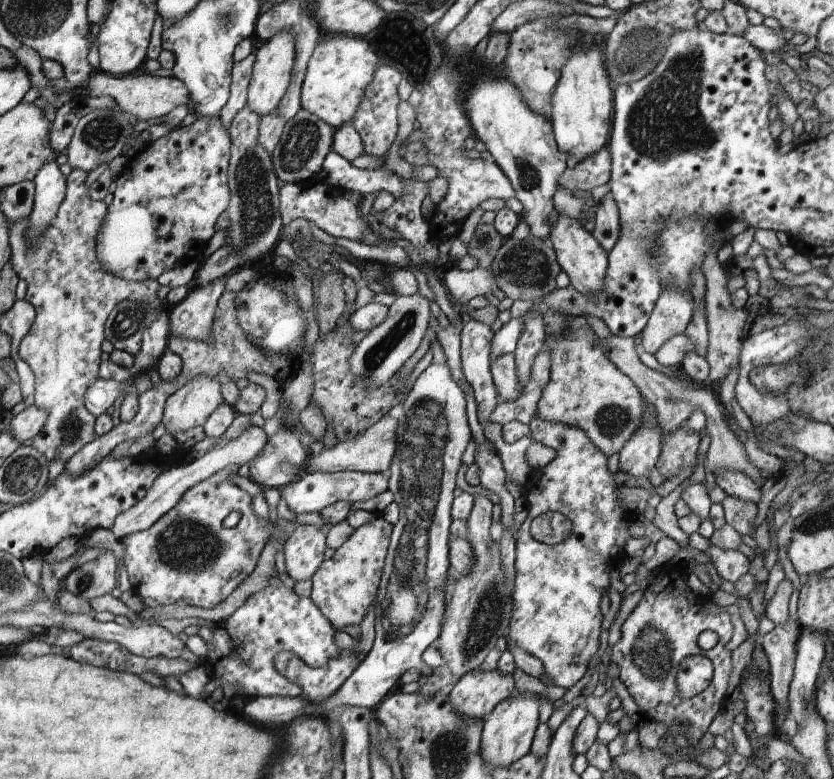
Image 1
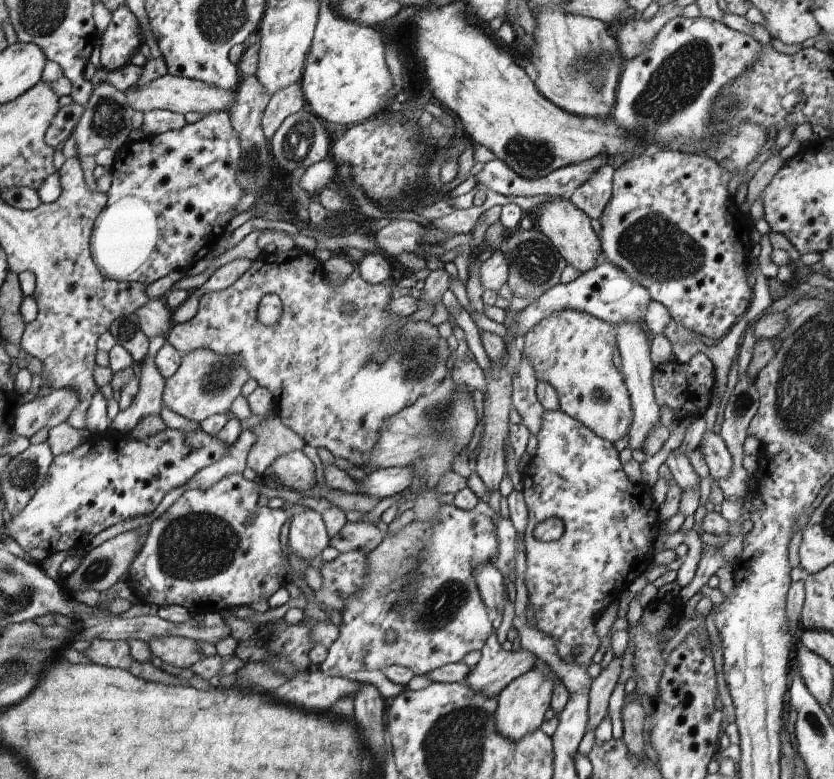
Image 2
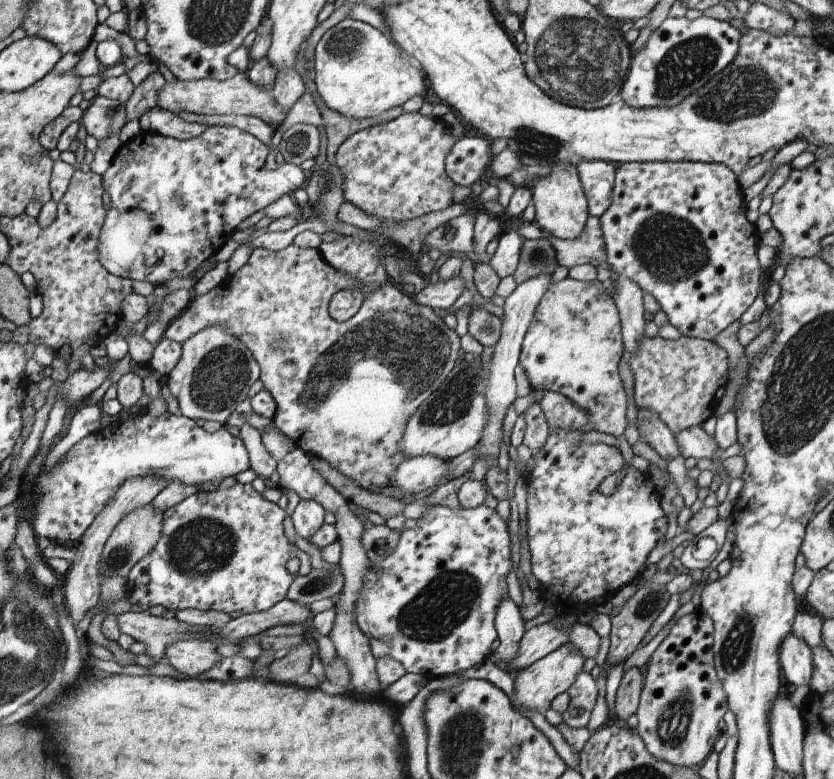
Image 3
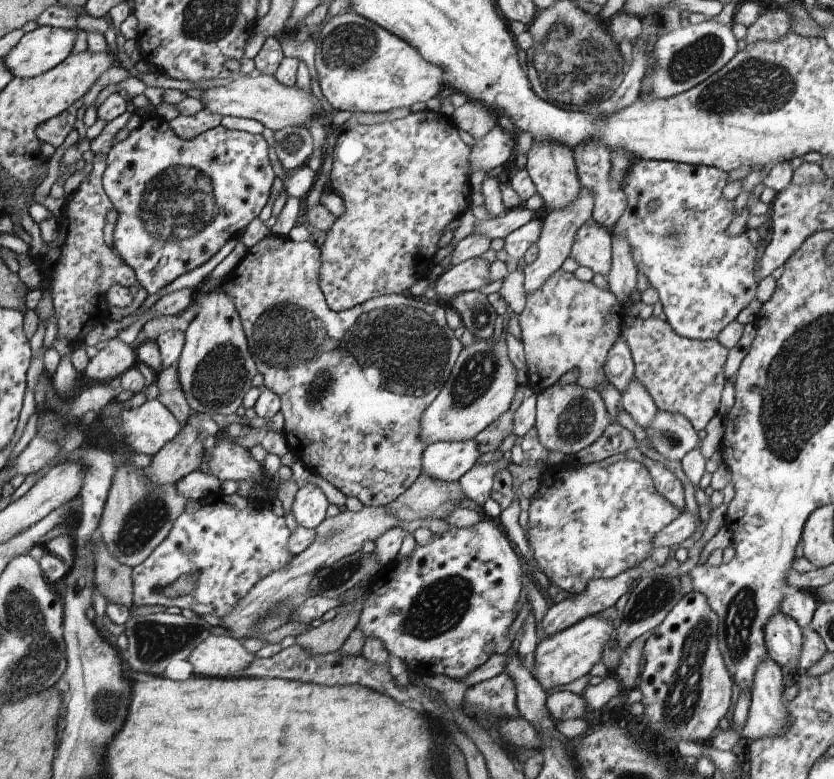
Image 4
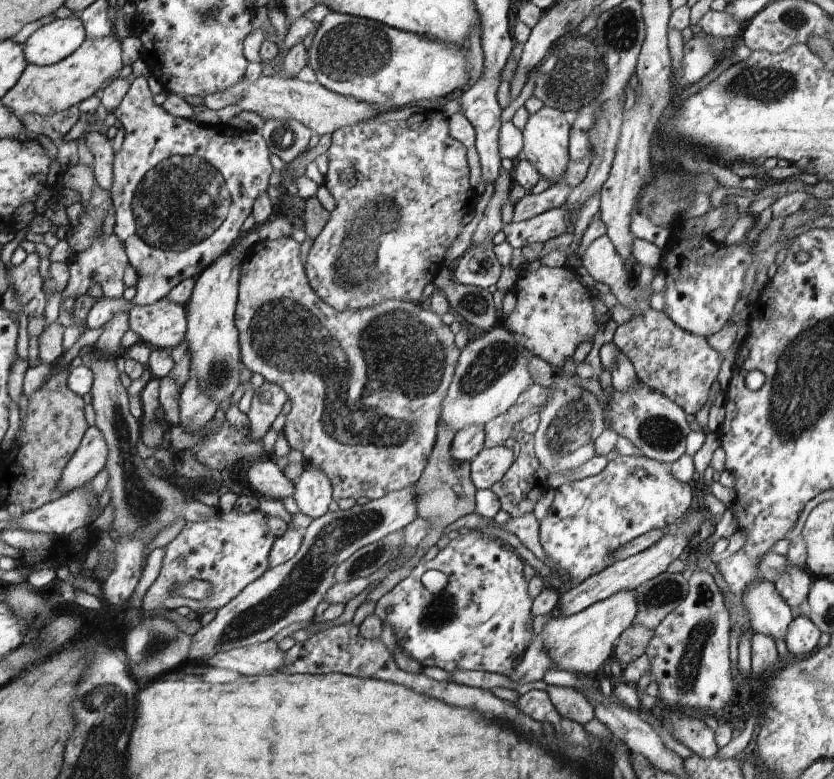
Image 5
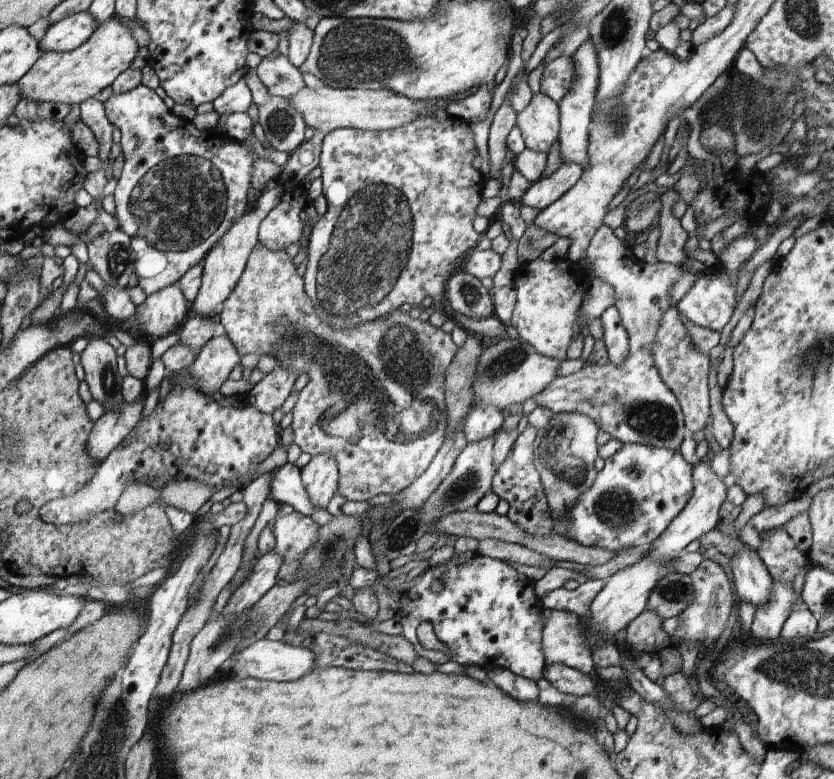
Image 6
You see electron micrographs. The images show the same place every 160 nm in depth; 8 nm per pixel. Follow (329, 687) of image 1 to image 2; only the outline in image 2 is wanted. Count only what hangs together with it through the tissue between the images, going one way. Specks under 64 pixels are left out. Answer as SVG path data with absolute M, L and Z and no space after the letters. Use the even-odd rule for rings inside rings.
M450 500L438 510L436 520L430 522L410 522L400 532L385 534L384 540L375 550L368 553L368 574L364 586L358 594L344 602L342 620L340 620L340 636L328 649L328 656L318 666L326 676L347 676L360 671L384 670L391 665L410 668L414 675L424 675L434 668L459 663L470 652L482 650L486 640L494 633L493 615L485 606L474 580L474 566L490 563L490 558L499 553L496 538L496 522L498 512L488 501L480 500L471 510L460 510ZM416 568L416 576L410 576L410 570ZM410 576L410 578L408 578ZM402 588L414 588L414 600L408 604L393 604L400 598ZM398 610L398 615L396 613ZM393 630L398 637L389 643L385 639L385 631Z

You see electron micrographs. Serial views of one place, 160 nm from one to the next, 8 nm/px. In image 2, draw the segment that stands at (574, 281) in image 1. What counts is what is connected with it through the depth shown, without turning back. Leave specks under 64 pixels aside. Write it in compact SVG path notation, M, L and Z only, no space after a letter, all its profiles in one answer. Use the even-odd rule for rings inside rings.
M552 198L542 204L542 208L533 216L535 226L554 244L560 256L580 274L586 274L597 267L599 256L603 255L602 242L591 226L591 219L574 206L570 200Z

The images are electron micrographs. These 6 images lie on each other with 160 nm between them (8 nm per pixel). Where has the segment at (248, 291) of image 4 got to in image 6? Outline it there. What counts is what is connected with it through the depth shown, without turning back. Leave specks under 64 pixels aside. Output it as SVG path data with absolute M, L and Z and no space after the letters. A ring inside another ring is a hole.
M258 242L254 245L253 251L248 257L244 272L234 292L223 303L224 306L219 316L221 323L224 325L225 332L229 334L230 340L237 345L241 356L253 352L260 353L261 356L270 353L279 360L278 365L280 367L288 367L299 375L303 372L310 374L310 380L300 391L299 399L293 408L293 423L291 425L294 429L294 443L300 446L302 452L308 452L312 457L320 453L332 453L337 458L337 465L339 466L338 491L340 494L344 495L347 500L364 502L380 492L395 495L410 486L417 478L420 478L446 438L447 422L444 420L447 412L445 404L446 371L456 354L457 346L452 341L450 333L444 332L440 327L434 327L429 322L422 322L419 318L412 318L408 312L405 312L405 308L402 308L400 312L397 310L392 312L386 320L382 320L383 317L381 317L348 329L334 329L318 318L311 300L304 292L303 284L303 278L296 273L292 258L288 256L285 250L270 250Z

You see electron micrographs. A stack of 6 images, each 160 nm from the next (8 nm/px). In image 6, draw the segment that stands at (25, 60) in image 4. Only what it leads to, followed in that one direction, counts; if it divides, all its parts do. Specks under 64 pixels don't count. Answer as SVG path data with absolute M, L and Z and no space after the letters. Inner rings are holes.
M85 10L57 22L55 25L50 25L38 44L40 44L42 52L71 51L84 44L101 26L101 23L93 13Z

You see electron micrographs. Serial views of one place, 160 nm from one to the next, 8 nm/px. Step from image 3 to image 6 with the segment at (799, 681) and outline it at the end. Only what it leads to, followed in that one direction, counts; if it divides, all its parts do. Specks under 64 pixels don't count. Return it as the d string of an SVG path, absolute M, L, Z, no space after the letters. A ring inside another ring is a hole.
M744 543L738 554L731 558L734 588L741 600L758 605L768 602L772 576L754 549Z

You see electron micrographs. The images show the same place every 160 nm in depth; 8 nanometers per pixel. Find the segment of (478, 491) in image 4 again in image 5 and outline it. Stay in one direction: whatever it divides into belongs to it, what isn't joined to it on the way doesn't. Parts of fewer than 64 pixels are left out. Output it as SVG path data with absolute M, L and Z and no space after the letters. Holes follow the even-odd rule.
M505 444L483 448L470 461L470 476L478 489L490 489L508 472L514 460L514 449Z

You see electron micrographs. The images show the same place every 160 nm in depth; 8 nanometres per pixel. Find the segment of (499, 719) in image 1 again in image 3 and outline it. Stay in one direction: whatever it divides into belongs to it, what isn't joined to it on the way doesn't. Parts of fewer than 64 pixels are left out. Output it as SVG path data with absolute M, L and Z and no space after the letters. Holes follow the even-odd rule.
M568 640L556 650L518 672L518 676L513 681L515 689L514 696L510 699L511 705L516 712L524 716L526 711L544 715L551 706L551 700L560 693L566 692L576 680L577 674L583 670L585 660L578 648Z

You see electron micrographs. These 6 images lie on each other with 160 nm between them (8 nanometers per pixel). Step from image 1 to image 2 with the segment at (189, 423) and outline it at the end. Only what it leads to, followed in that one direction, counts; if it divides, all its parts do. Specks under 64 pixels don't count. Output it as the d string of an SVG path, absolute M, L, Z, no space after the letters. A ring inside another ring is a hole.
M201 347L184 354L180 370L171 378L165 380L165 390L161 397L161 404L190 421L201 423L215 415L230 414L232 402L241 396L241 389L249 378L249 373L243 367L239 355L220 355L208 348Z

